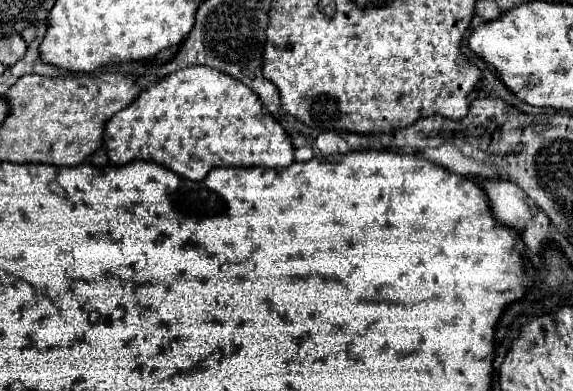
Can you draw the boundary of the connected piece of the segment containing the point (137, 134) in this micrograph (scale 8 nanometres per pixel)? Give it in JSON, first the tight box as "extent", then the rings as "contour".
{"extent":[104,67,294,181],"contour":[[[184,67],[160,79],[104,127],[106,155],[114,165],[126,165],[134,159],[156,161],[190,181],[202,181],[212,167],[288,167],[294,163],[294,147],[280,123],[266,113],[264,105],[244,83],[208,67]]]}

